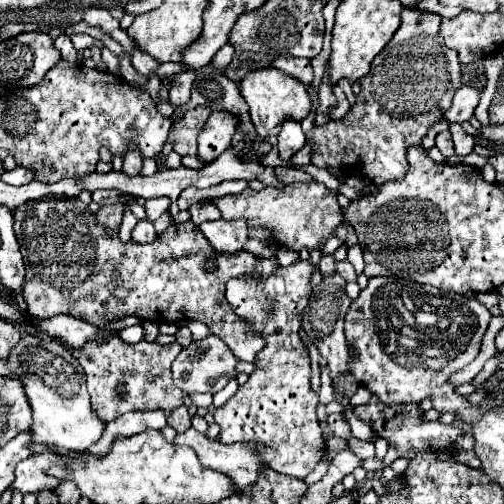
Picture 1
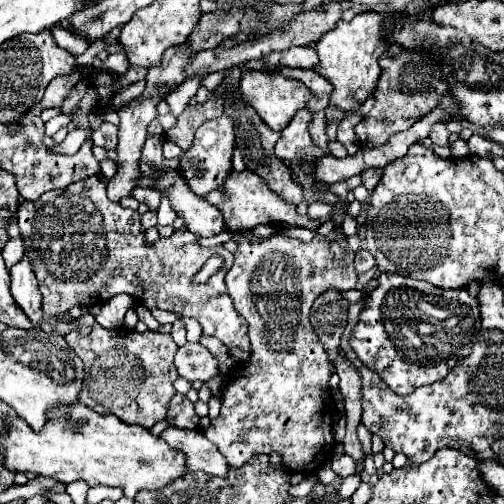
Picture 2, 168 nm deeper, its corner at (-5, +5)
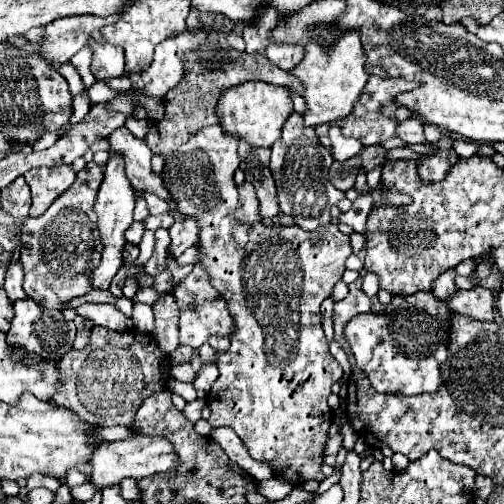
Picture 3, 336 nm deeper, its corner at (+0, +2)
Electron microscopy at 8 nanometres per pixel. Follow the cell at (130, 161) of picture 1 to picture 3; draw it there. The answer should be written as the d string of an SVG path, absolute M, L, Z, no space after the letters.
M271 43L265 51L265 57L283 71L291 71L303 59L303 45L291 43Z

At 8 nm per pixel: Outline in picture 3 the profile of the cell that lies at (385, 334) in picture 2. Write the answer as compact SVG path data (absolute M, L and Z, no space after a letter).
M419 291L409 297L393 297L385 315L359 315L345 327L345 337L351 345L357 365L367 373L371 385L379 393L403 393L417 395L425 391L435 391L441 385L439 365L447 361L449 345L447 345L447 329L449 329L451 309L445 301L439 301L431 295L431 291Z

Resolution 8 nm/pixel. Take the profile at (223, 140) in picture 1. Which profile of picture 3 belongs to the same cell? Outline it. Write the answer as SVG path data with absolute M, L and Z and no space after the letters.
M221 125L203 127L185 145L181 145L171 157L165 159L161 171L163 183L177 203L181 217L195 217L199 221L199 241L195 247L201 251L199 263L211 277L211 285L227 301L233 317L235 333L231 333L229 349L217 351L219 379L211 385L211 397L207 405L211 409L211 427L231 427L245 443L249 455L255 461L267 463L273 475L289 481L293 487L301 487L305 481L323 481L323 447L327 431L333 421L327 397L331 395L333 383L341 381L343 369L329 353L325 333L321 329L321 303L331 295L333 285L341 281L345 261L351 255L349 237L343 235L337 225L321 225L315 231L305 231L297 225L241 225L235 221L237 207L237 185L233 175L239 167L237 137L227 135Z

